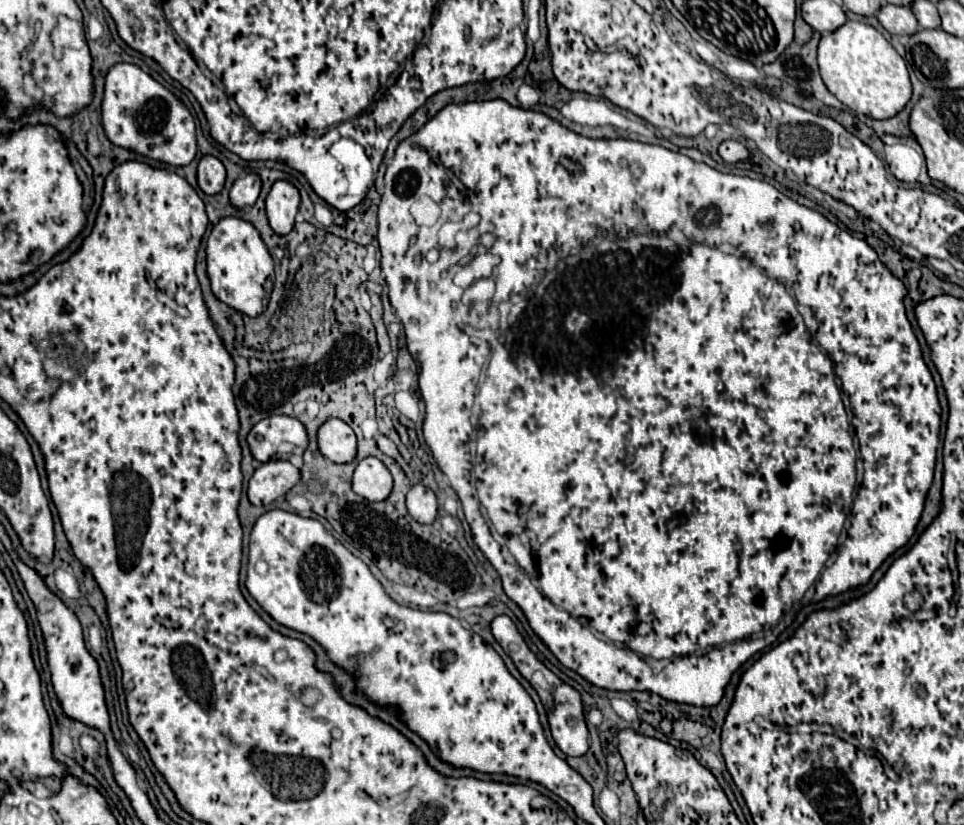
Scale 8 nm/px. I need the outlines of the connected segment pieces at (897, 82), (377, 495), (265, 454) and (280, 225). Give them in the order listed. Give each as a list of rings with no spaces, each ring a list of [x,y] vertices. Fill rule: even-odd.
[[[846,21],[834,33],[824,33],[818,45],[818,63],[828,91],[848,109],[866,117],[896,117],[912,97],[912,83],[904,59],[872,25]]]
[[[366,457],[354,471],[354,491],[368,501],[384,501],[394,487],[388,467],[376,459]]]
[[[272,415],[256,423],[248,435],[252,455],[266,463],[282,453],[282,445],[292,445],[292,453],[302,455],[308,447],[308,435],[304,425],[288,415]]]
[[[276,181],[266,197],[266,215],[270,227],[278,235],[286,235],[294,227],[294,217],[298,213],[300,193],[288,181]]]

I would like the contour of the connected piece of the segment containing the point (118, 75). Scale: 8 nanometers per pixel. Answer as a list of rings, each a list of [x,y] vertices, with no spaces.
[[[118,63],[106,75],[102,125],[114,145],[132,149],[170,165],[188,165],[196,155],[196,125],[184,103],[146,71],[132,63]]]

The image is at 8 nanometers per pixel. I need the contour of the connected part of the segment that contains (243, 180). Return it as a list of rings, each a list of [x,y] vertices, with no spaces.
[[[246,173],[242,177],[238,177],[230,189],[230,201],[234,207],[246,207],[246,205],[254,205],[258,195],[260,195],[260,187],[262,187],[262,179],[256,173]]]

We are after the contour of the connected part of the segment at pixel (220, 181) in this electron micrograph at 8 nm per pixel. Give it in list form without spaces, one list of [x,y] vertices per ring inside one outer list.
[[[204,155],[198,163],[198,185],[204,193],[214,195],[224,187],[226,179],[226,169],[220,159],[214,155]]]

